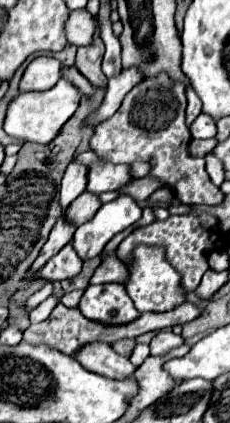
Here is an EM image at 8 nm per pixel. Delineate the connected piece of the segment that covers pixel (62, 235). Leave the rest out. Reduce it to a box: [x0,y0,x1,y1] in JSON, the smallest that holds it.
[34,217,76,273]

